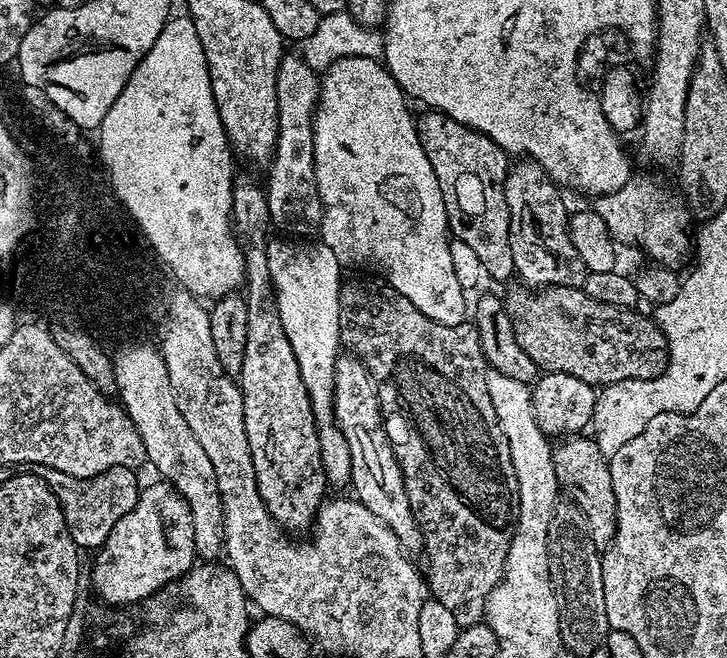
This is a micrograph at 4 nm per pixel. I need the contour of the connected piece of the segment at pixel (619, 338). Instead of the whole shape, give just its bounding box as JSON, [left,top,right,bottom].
[506,286,668,386]

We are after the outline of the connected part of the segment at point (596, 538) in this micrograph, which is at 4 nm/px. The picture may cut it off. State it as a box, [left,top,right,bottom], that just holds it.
[552,434,616,550]

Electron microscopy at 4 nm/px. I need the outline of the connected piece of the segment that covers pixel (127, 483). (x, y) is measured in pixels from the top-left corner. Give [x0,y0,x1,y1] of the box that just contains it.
[38,466,142,550]

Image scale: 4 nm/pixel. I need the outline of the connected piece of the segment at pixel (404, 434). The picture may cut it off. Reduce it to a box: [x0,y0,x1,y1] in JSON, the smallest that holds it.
[340,280,518,629]

